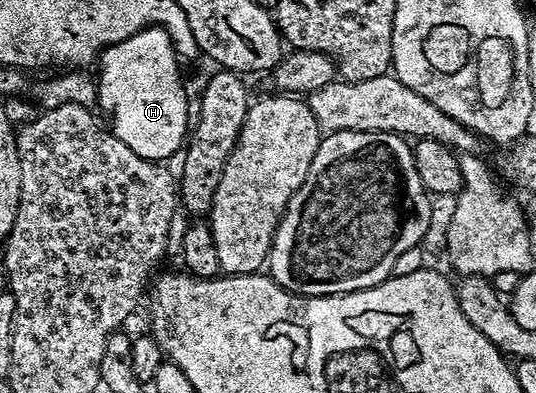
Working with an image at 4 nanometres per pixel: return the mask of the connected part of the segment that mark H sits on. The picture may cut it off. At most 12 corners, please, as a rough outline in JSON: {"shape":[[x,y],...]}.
{"shape":[[162,26],[97,59],[97,106],[137,156],[189,134],[181,59]]}

